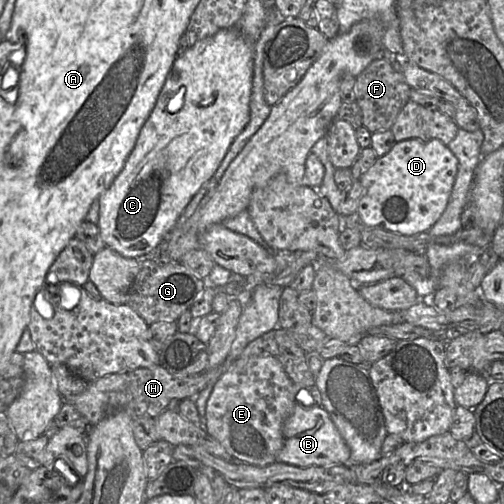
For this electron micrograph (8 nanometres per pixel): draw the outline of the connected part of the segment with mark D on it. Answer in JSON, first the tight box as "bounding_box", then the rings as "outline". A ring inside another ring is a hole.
{"bounding_box":[357,139,458,236],"outline":[[[406,139],[396,142],[388,153],[378,157],[373,166],[362,174],[360,182],[363,192],[358,205],[357,218],[367,227],[404,236],[427,232],[439,220],[447,207],[457,171],[458,159],[448,145],[438,139]]]}

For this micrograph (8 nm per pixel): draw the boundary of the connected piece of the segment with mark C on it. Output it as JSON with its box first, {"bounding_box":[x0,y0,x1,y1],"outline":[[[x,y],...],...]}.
{"bounding_box":[97,28,253,259],"outline":[[[235,28],[205,38],[177,56],[124,169],[99,196],[97,226],[106,247],[127,258],[143,259],[166,239],[199,189],[211,179],[236,136],[250,119],[253,44]]]}

